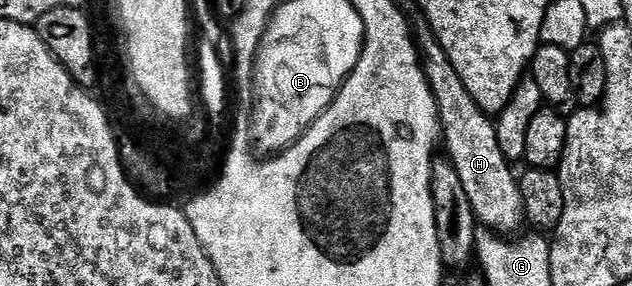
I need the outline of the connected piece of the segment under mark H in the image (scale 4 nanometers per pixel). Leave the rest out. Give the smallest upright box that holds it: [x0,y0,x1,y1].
[413,20,525,236]

